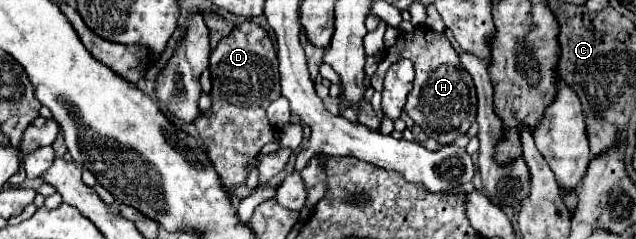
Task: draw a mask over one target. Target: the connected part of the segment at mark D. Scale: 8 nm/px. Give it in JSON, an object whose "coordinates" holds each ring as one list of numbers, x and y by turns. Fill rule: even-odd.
{"coordinates":[[245,21,223,36,211,54,211,98,213,108,201,112,195,128,205,144,205,154,227,192,247,180,247,166,269,142,279,142,279,132,267,120,267,106,281,96,277,78,275,46,265,28]]}

